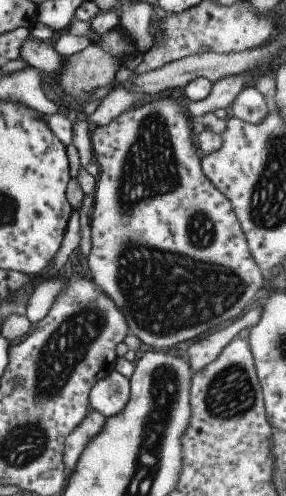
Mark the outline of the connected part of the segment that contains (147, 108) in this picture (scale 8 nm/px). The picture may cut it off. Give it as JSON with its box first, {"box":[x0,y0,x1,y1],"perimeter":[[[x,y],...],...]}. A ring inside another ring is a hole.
{"box":[86,96,269,351],"perimeter":[[[165,96],[158,97],[157,101],[138,103],[133,108],[121,113],[108,125],[97,126],[93,135],[89,137],[100,170],[96,178],[96,186],[93,191],[94,203],[89,217],[91,249],[86,257],[87,265],[97,287],[103,289],[103,293],[111,301],[114,301],[115,307],[123,313],[130,333],[136,335],[145,345],[150,345],[153,349],[158,350],[171,351],[171,347],[181,341],[191,341],[191,339],[197,339],[199,335],[207,333],[208,329],[211,331],[211,329],[223,327],[224,321],[227,321],[228,324],[235,321],[239,318],[239,313],[243,313],[245,307],[255,299],[255,295],[262,289],[269,277],[255,263],[255,259],[247,247],[247,239],[241,231],[241,226],[231,209],[231,203],[229,203],[227,196],[223,195],[221,191],[217,191],[211,180],[205,177],[205,173],[201,169],[202,158],[199,157],[199,148],[191,125],[192,119],[187,115],[187,112],[183,111],[175,101],[171,101],[169,97]]]}

